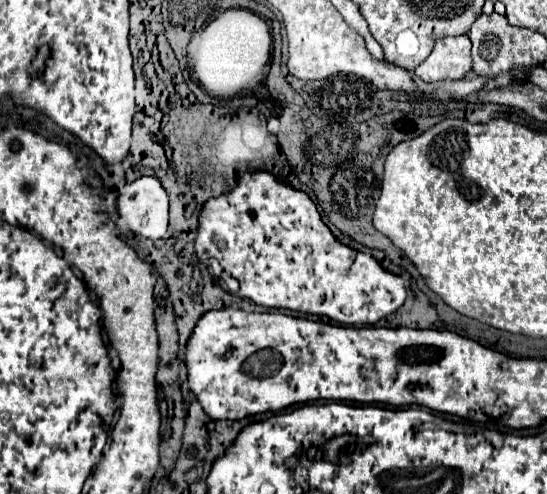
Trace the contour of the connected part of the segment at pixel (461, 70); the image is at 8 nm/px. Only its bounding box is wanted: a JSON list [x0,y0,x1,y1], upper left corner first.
[413,36,471,82]

